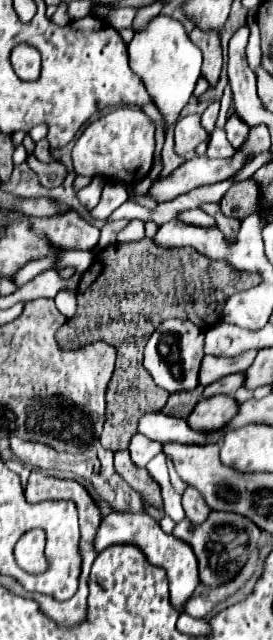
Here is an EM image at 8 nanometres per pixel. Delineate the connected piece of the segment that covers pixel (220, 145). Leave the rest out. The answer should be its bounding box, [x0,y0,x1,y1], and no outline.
[207,128,235,158]

